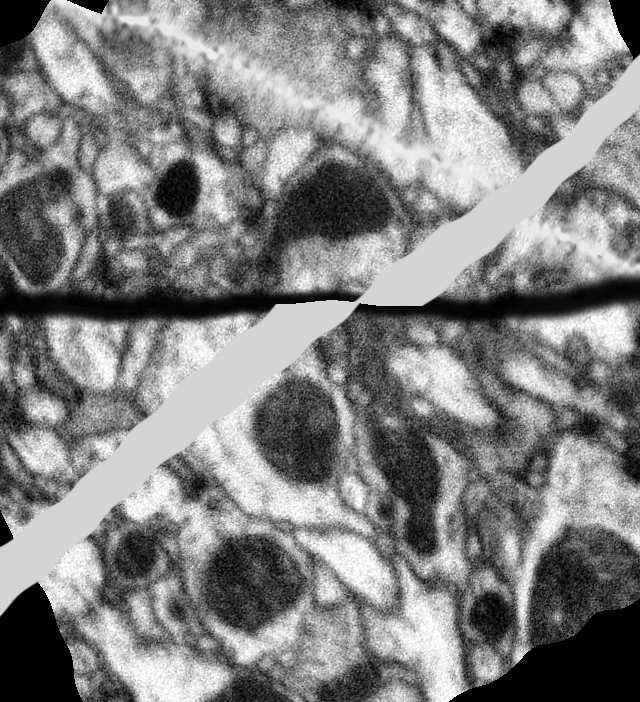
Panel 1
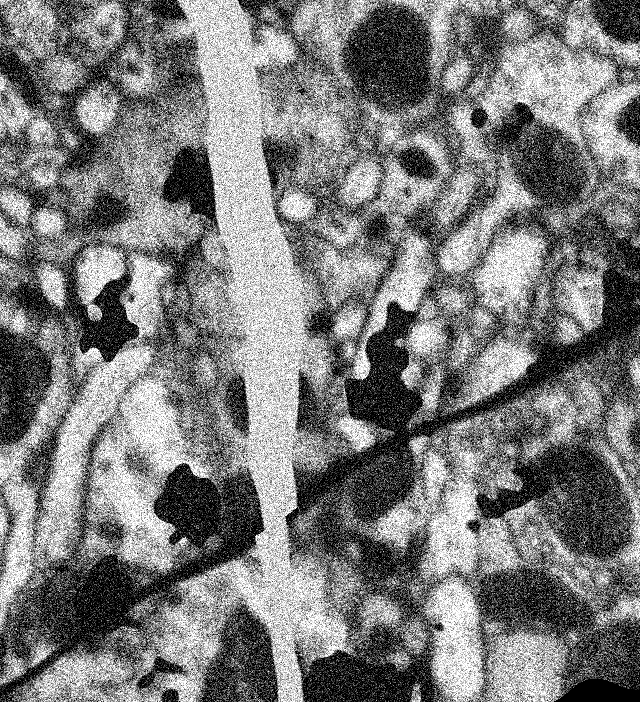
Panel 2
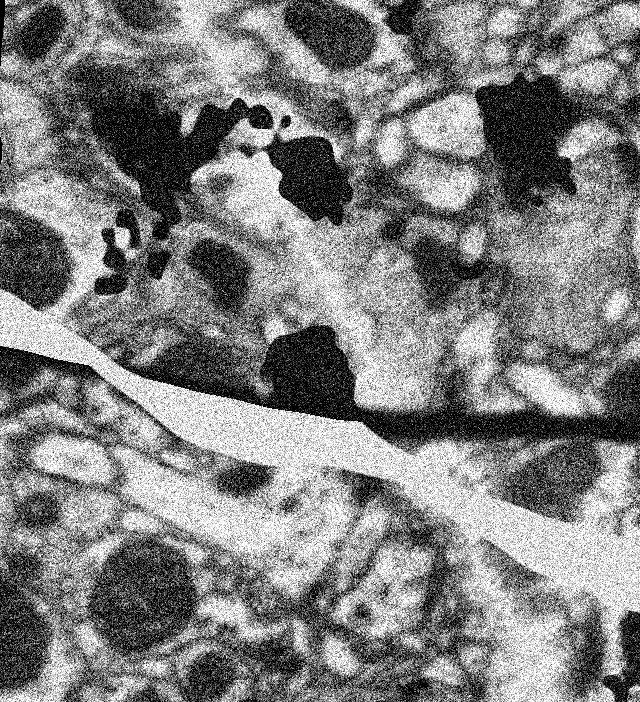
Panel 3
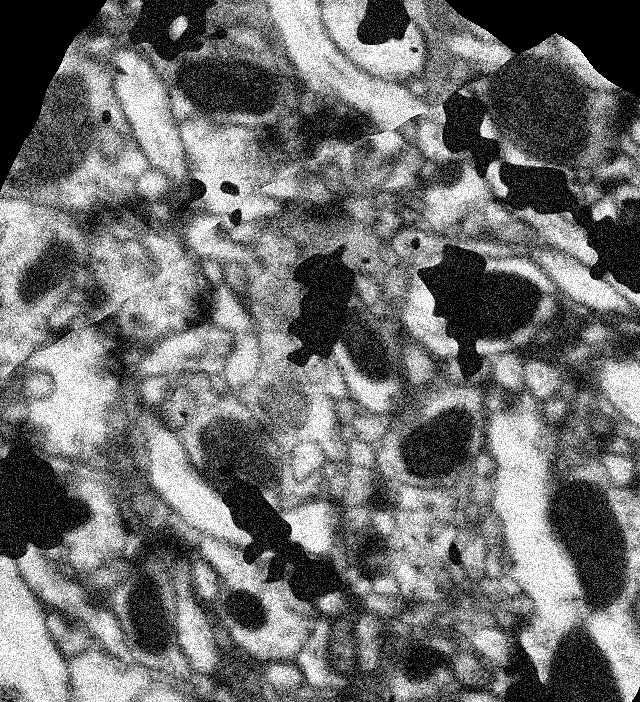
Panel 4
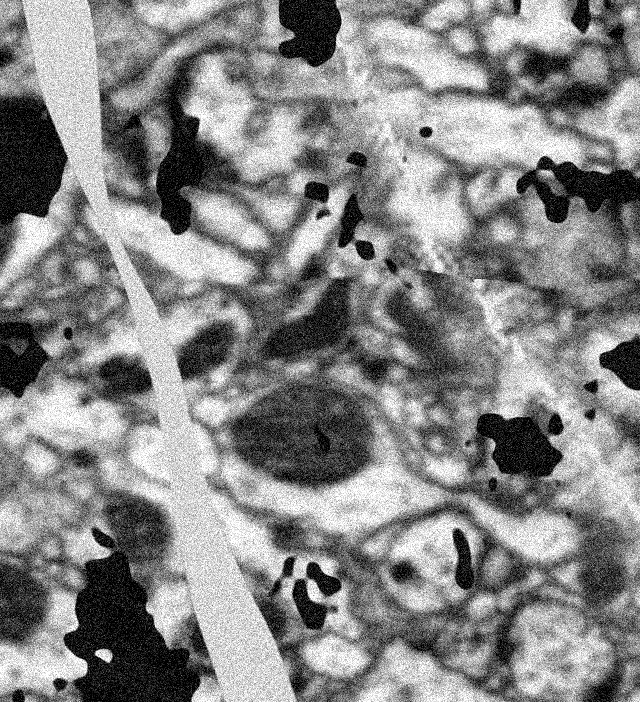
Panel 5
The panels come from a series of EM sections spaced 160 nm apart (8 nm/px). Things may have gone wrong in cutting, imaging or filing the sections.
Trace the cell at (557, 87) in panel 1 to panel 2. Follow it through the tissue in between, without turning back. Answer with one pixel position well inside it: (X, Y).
(16, 204)

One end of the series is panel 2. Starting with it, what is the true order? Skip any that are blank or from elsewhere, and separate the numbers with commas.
2, 3, 1, 5, 4

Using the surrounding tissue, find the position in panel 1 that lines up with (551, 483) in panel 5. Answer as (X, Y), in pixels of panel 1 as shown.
(111, 231)

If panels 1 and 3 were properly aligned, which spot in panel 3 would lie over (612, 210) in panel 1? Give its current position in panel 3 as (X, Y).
(377, 51)

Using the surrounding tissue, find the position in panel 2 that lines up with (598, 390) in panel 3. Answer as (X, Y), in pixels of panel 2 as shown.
(380, 94)

